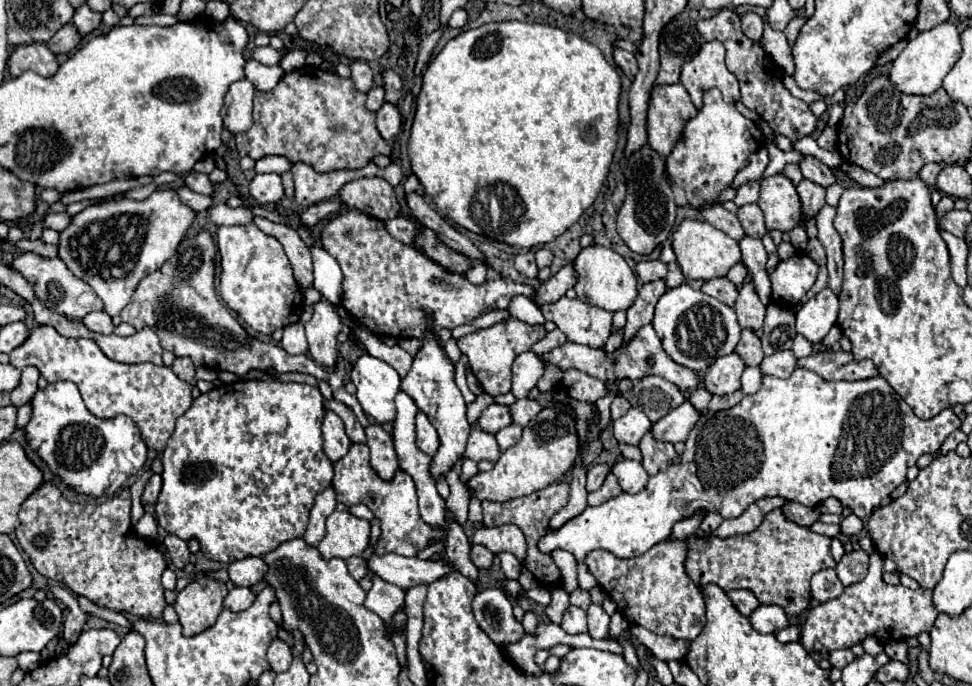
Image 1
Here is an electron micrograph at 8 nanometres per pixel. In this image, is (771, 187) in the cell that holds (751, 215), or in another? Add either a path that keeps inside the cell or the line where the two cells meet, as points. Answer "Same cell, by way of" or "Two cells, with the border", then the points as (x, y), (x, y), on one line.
Two cells, with the border (757, 203), (761, 207), (762, 213), (764, 214), (767, 232)

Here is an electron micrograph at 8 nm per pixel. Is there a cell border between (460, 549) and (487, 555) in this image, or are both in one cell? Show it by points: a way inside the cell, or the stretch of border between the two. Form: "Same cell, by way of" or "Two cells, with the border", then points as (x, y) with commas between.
Two cells, with the border (472, 546), (470, 557), (472, 563), (474, 563), (474, 565), (479, 570)

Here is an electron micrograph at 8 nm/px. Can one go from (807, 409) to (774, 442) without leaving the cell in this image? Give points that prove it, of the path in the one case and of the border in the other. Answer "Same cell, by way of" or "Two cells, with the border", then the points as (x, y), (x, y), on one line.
Same cell, by way of (792, 426)

